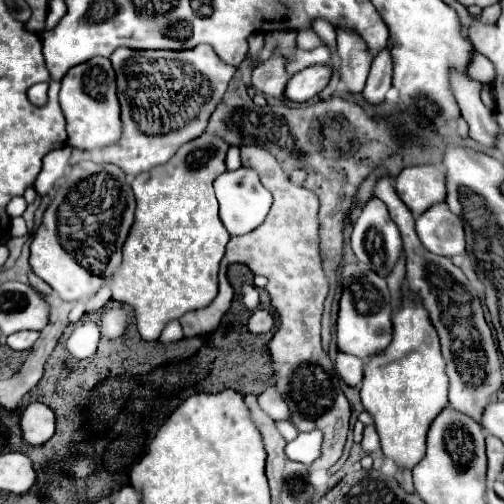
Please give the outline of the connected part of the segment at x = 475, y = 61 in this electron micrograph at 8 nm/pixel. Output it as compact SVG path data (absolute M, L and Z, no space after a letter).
M473 52L473 58L467 70L469 70L469 76L477 78L479 82L495 82L495 68L483 54Z

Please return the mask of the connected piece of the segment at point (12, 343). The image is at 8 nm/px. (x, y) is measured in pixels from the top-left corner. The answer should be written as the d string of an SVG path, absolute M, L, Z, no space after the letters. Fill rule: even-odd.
M17 332L13 336L7 336L7 346L13 350L31 350L31 346L35 344L35 340L39 338L39 332Z

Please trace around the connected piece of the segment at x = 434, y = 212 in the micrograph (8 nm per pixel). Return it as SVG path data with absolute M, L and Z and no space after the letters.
M443 202L431 206L417 218L417 234L423 246L433 254L453 258L465 252L463 220L455 216Z

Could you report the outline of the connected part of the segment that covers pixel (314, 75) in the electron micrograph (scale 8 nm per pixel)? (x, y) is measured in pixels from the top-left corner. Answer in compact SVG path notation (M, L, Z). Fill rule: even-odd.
M315 64L309 66L301 72L297 72L295 76L291 76L285 96L293 102L307 102L311 98L315 98L331 80L333 70L329 64Z

